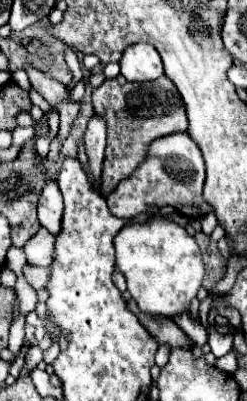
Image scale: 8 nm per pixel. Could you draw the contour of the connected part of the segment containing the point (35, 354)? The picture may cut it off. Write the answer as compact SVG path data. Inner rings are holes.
M32 346L25 357L25 362L23 368L21 369L20 376L27 376L42 360L43 351L37 349L36 346Z

